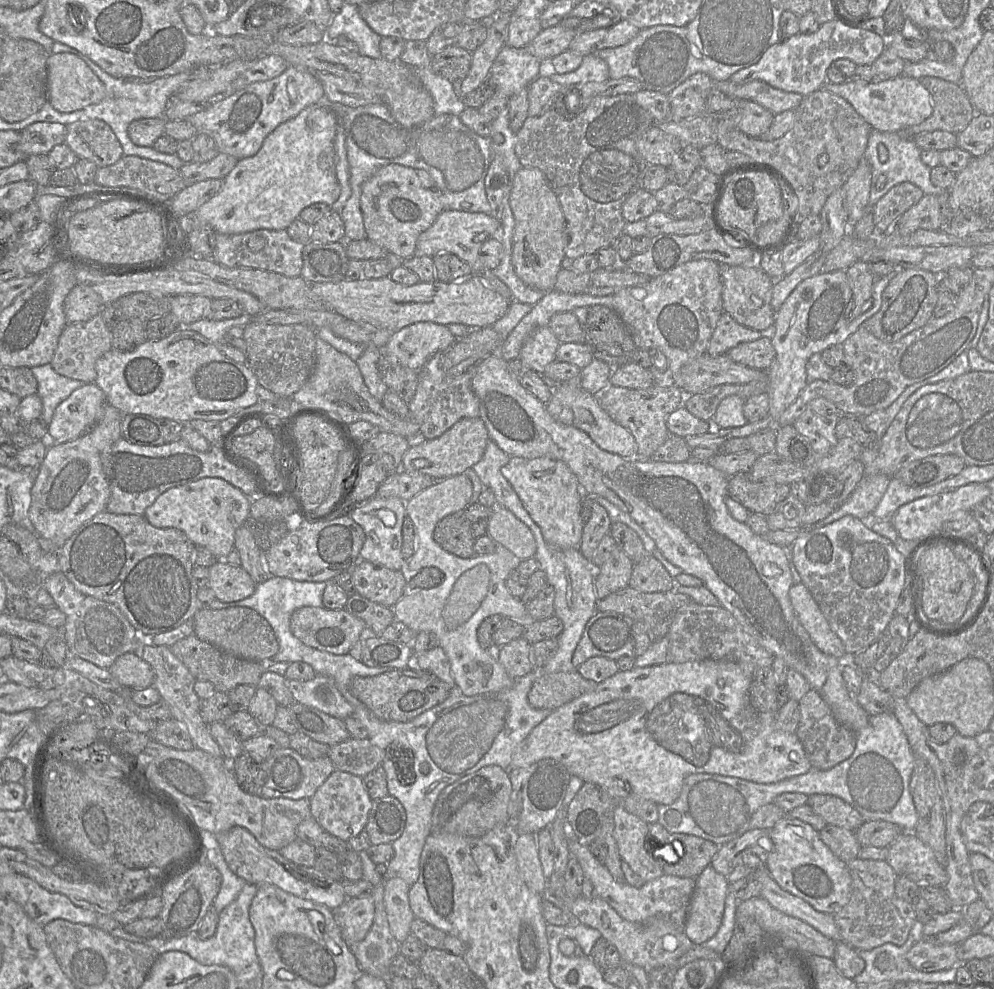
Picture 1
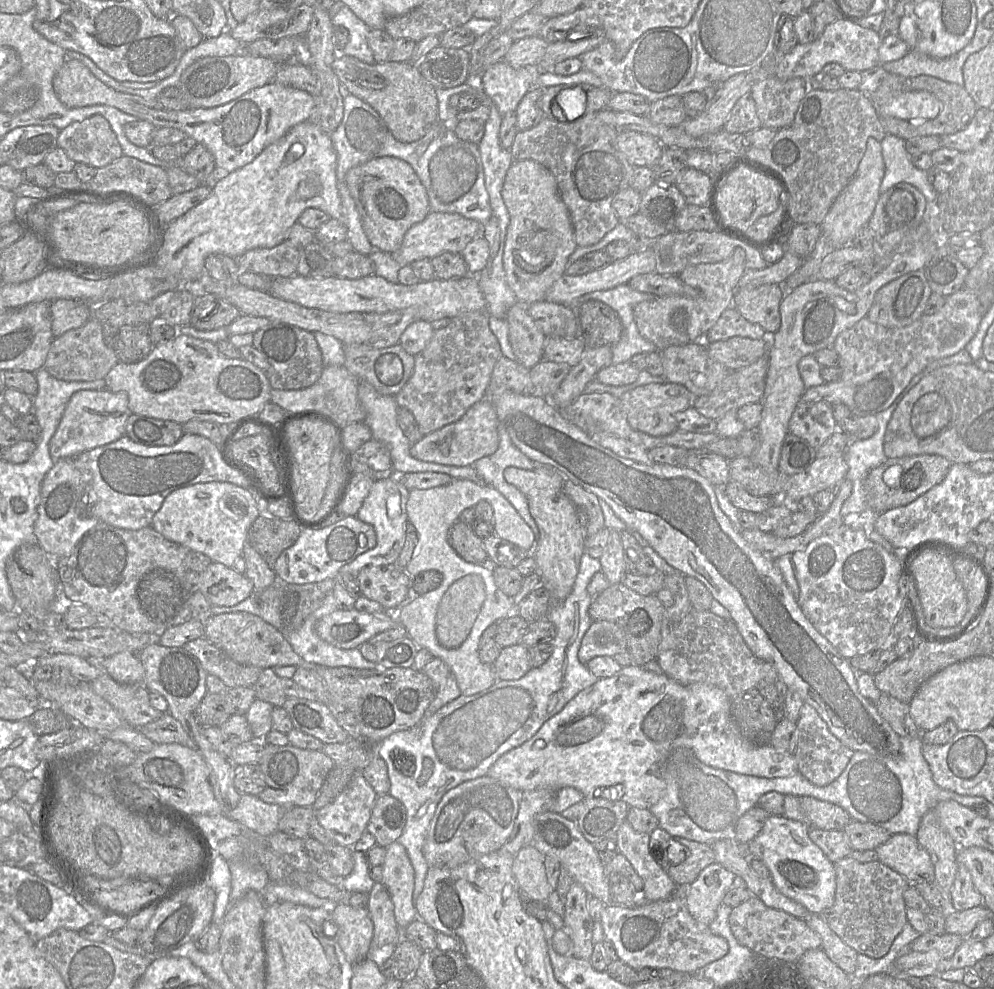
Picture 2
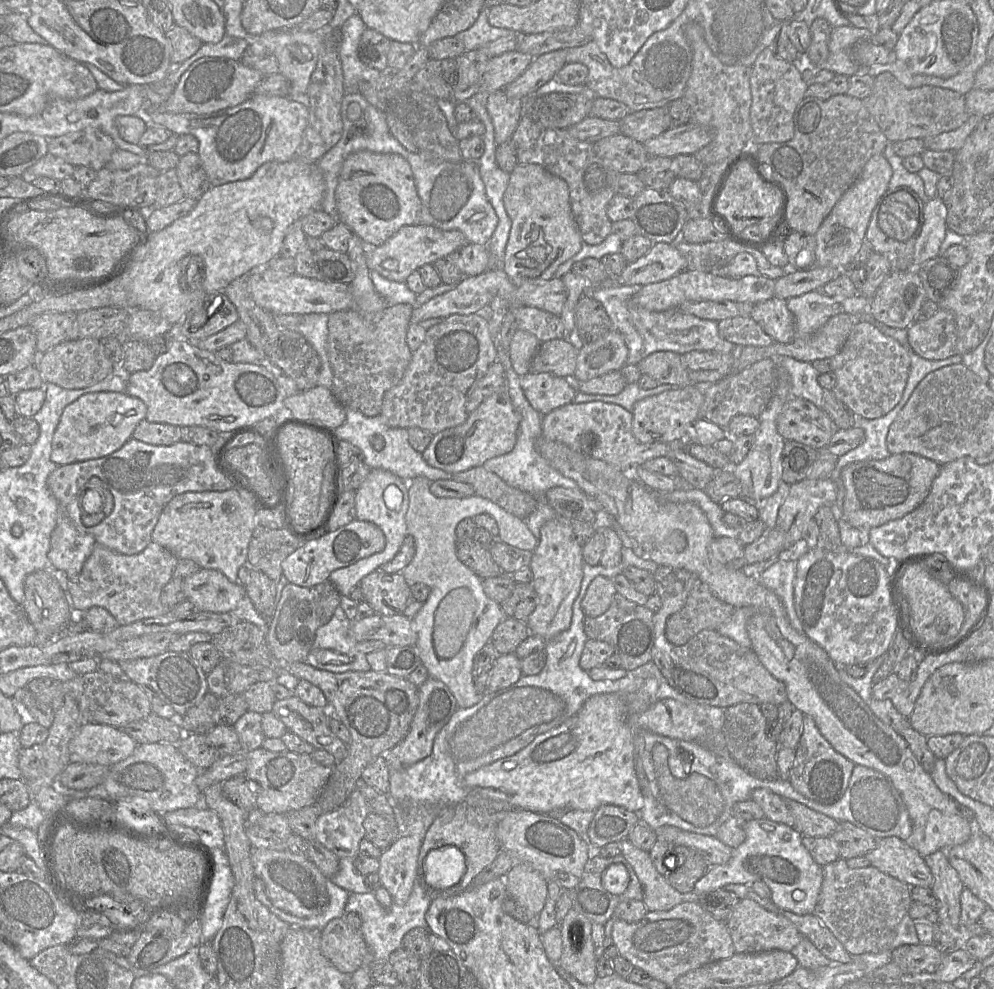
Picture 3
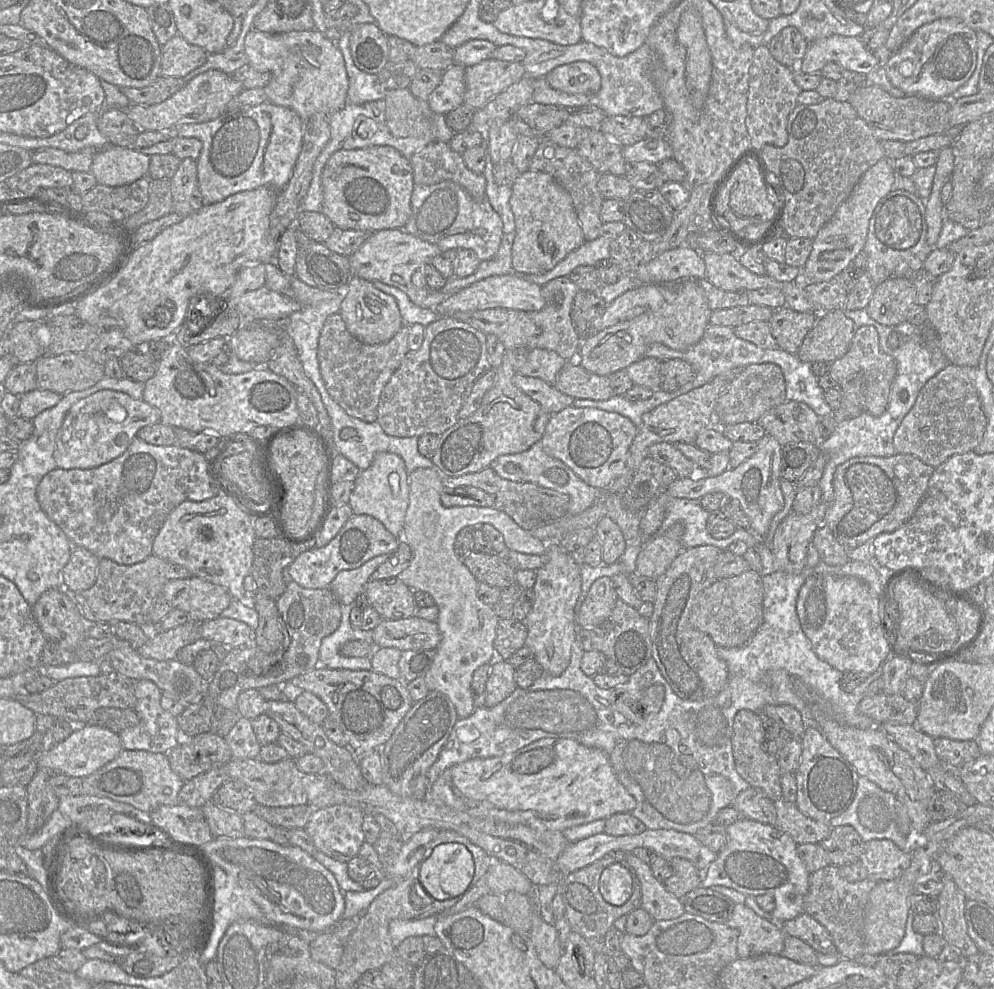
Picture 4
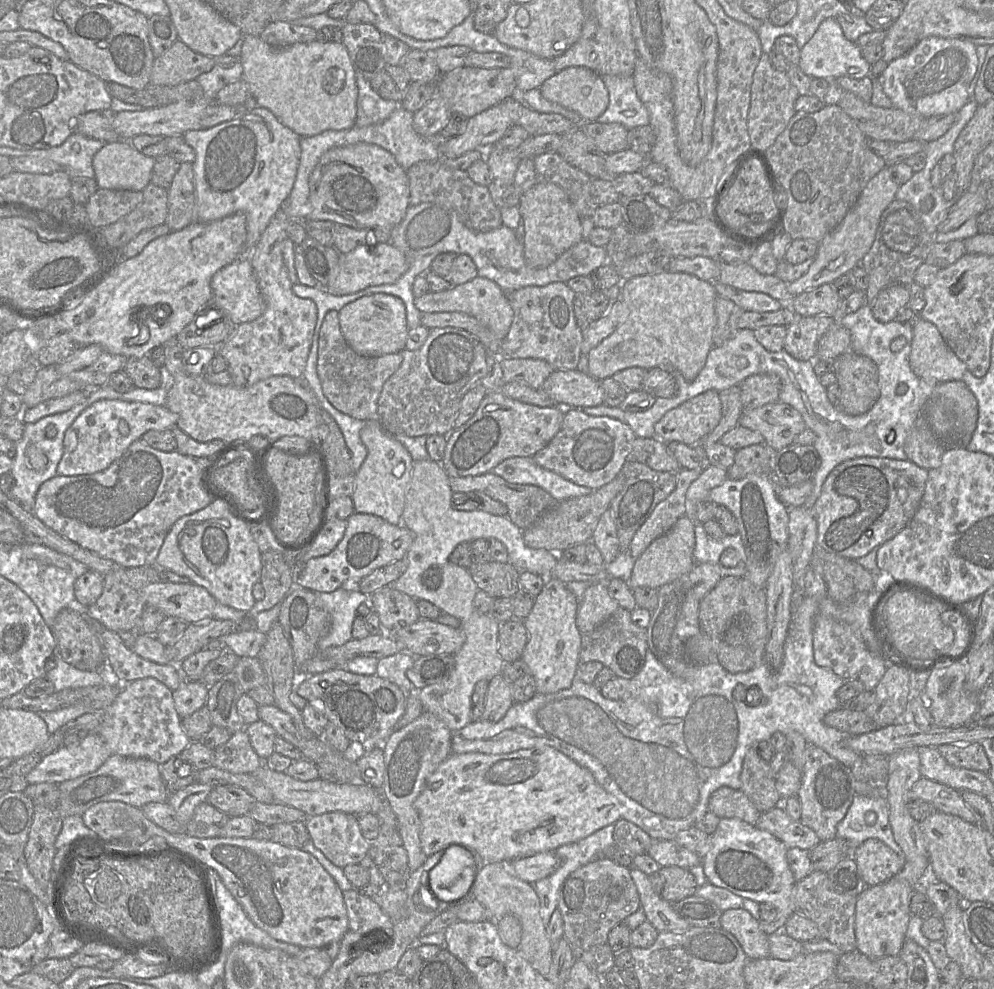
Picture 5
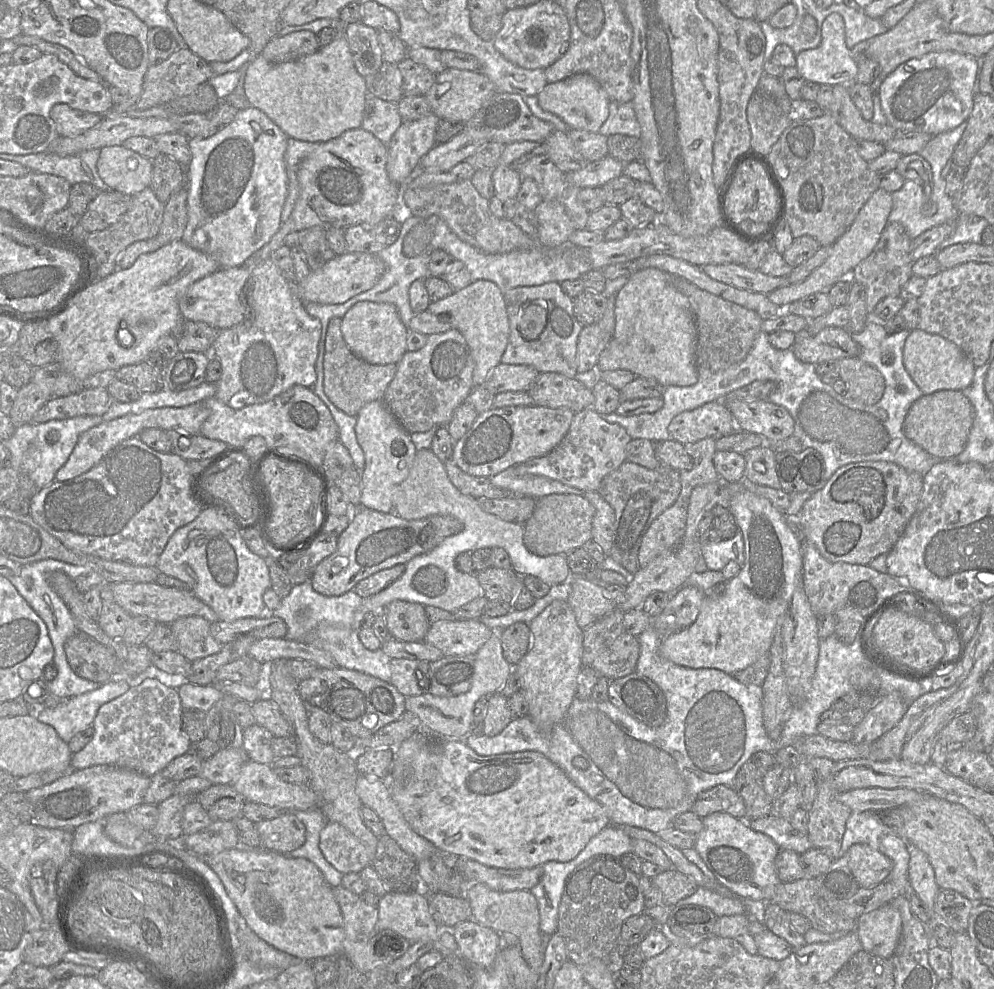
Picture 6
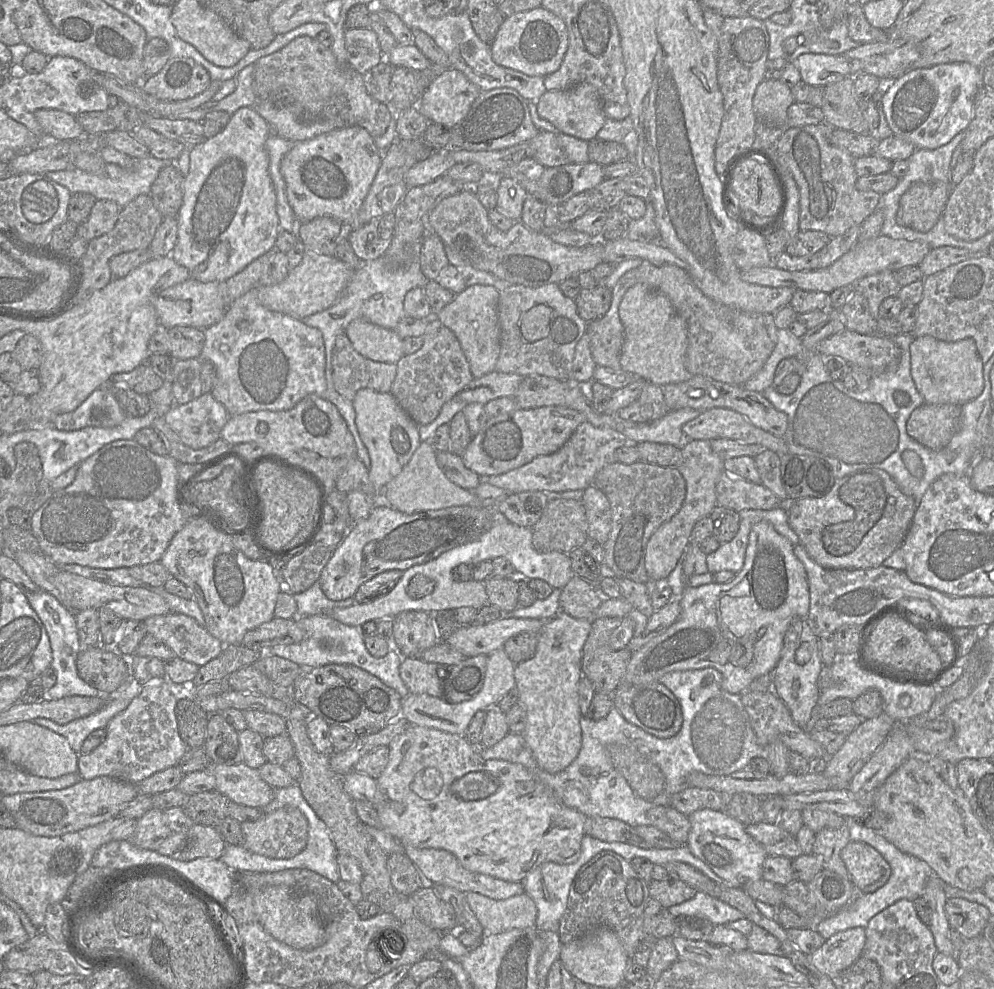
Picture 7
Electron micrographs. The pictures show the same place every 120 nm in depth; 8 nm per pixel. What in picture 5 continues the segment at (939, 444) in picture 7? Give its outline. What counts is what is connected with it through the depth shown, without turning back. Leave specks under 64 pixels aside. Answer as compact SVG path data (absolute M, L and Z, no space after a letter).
M962 379L937 383L925 401L920 416L946 449L967 448L977 426L978 404Z

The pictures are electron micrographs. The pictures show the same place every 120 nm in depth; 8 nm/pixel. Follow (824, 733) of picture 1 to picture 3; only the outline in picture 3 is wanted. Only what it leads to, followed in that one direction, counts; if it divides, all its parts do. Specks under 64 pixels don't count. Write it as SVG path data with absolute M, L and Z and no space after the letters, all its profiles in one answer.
M803 716L802 733L796 747L794 765L789 781L800 794L815 802L831 805L839 801L847 790L855 764L838 753L820 733L814 719Z

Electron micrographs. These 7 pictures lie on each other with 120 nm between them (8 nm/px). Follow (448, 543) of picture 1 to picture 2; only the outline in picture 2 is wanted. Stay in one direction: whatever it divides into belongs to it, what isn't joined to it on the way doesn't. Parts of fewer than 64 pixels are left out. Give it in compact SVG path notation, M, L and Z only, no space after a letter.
M460 520L454 522L450 527L447 540L463 560L475 564L488 564L483 540L474 534L473 528Z

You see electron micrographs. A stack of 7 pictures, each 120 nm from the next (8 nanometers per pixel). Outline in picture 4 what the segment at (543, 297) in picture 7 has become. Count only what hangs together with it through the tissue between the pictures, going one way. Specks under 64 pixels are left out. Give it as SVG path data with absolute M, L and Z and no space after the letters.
M568 276L557 277L541 286L545 306L539 311L529 312L531 319L541 329L540 335L533 343L533 348L554 351L568 362L573 358L574 353L579 349L580 338L572 322L571 309L579 291L580 289Z

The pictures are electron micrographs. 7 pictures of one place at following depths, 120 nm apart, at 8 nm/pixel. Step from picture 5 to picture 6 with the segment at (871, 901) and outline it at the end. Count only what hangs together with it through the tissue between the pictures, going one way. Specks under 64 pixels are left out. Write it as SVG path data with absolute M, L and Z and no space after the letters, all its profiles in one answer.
M891 903L862 914L856 921L862 950L881 958L889 959L893 955L901 931L900 913Z

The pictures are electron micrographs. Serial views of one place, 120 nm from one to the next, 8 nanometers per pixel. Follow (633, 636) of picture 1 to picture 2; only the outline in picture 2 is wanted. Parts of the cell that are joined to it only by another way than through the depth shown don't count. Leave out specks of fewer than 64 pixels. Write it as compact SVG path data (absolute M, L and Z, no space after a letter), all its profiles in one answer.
M606 620L593 621L581 641L578 659L586 665L594 657L613 657L623 652L627 652L627 648L621 629Z

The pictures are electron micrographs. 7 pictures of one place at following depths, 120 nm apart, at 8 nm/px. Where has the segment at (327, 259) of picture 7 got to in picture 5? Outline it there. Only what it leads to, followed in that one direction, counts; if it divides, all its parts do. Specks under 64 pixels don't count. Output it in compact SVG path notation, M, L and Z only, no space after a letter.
M391 242L362 244L354 250L340 255L338 273L325 289L333 295L346 295L358 292L369 286L396 282L408 269L406 256Z

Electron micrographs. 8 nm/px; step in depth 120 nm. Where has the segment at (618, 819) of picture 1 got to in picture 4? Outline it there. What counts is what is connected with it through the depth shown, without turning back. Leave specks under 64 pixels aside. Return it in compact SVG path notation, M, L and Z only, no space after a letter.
M632 852L627 853L625 861L635 870L641 885L642 904L654 921L671 920L685 913L679 898L668 892L665 886L653 875L648 863Z

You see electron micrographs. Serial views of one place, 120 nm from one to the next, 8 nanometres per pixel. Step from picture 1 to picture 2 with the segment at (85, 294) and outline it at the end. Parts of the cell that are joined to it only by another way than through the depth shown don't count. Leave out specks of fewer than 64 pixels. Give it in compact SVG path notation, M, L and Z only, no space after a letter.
M57 299L50 303L51 331L54 338L84 325L92 315L92 306L87 301Z

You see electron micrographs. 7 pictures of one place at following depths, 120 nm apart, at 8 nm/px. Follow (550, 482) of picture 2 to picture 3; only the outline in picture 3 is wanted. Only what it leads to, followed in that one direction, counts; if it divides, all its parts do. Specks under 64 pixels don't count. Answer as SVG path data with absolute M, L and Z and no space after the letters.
M553 519L541 527L540 538L530 563L532 588L537 594L537 606L527 621L530 634L538 635L548 642L570 627L573 603L583 579L582 548L573 534L571 520Z

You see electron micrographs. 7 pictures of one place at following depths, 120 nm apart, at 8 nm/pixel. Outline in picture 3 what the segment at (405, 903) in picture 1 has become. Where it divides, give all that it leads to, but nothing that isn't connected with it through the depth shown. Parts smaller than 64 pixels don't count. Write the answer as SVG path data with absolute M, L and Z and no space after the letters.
M401 834L383 850L378 874L381 886L391 895L394 903L403 905L409 899L414 883L419 879L419 852L422 840Z

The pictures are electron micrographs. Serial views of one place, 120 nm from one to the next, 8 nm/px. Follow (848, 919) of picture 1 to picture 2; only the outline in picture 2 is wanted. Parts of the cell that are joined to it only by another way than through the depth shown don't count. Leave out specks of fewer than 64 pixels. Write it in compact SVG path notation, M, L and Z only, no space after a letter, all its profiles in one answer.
M847 856L833 866L836 875L834 903L819 915L858 954L872 958L884 956L908 922L903 893L910 883L879 860L863 863Z

